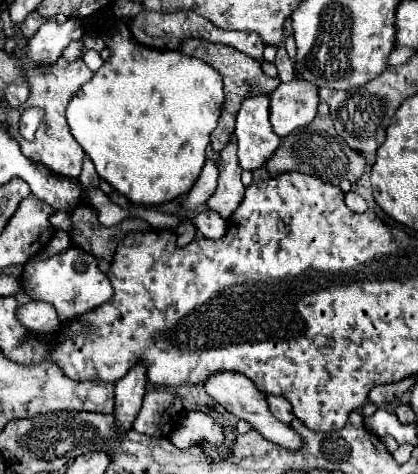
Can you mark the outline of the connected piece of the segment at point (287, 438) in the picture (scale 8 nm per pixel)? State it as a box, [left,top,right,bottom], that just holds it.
[202,370,302,450]

